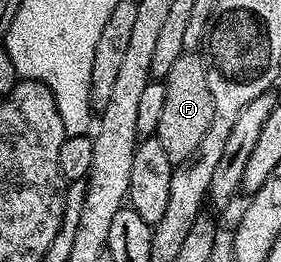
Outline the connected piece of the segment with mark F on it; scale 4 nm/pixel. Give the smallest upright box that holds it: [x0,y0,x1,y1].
[156,52,214,164]

